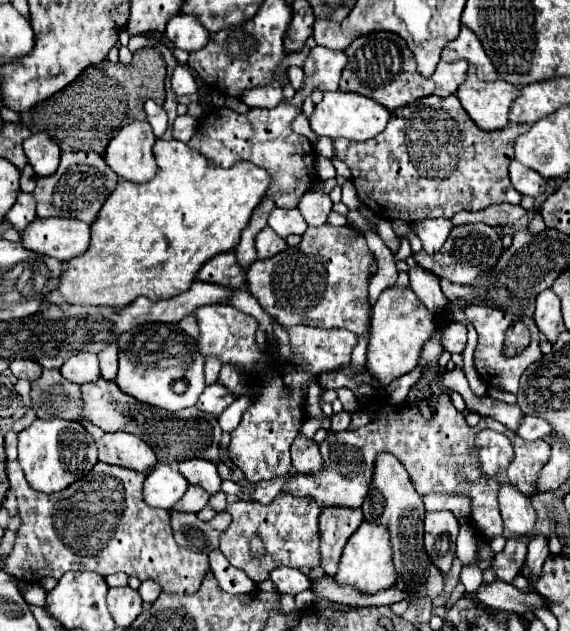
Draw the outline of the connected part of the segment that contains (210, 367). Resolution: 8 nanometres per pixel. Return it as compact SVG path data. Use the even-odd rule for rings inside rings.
M207 356L205 358L205 382L206 384L214 384L218 380L219 372L222 368L222 362L216 357Z

